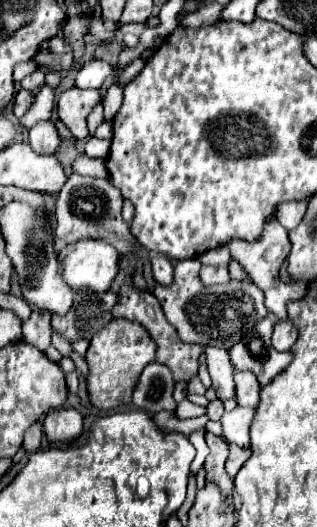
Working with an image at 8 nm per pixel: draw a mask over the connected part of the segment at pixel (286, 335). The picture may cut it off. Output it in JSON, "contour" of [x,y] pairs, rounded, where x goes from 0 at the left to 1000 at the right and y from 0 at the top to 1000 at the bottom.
{"contour":[[[902,607],[902,611],[871,611],[864,630],[858,630],[852,660],[858,660],[858,664],[877,664],[877,668],[902,668],[902,664],[915,664],[915,660],[927,657],[934,638],[940,638],[940,630],[934,630],[934,622],[921,619],[915,607]]]}

